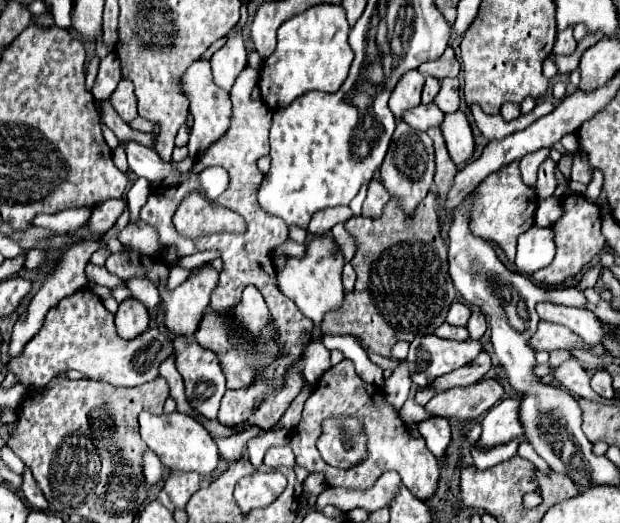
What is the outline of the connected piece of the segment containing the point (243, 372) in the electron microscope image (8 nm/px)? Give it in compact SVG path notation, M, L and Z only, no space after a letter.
M246 287L240 305L234 311L228 313L216 313L210 307L204 313L204 319L200 321L200 327L196 331L196 341L204 347L204 349L212 349L222 365L222 371L226 375L228 381L228 389L238 389L238 387L246 387L250 385L250 381L254 379L254 373L260 371L262 367L270 365L270 361L276 357L278 347L274 343L274 333L272 329L268 329L268 325L264 325L264 329L260 333L256 333L256 319L264 319L264 323L270 321L270 311L266 307L266 301L262 299L262 293L258 291L258 287Z

